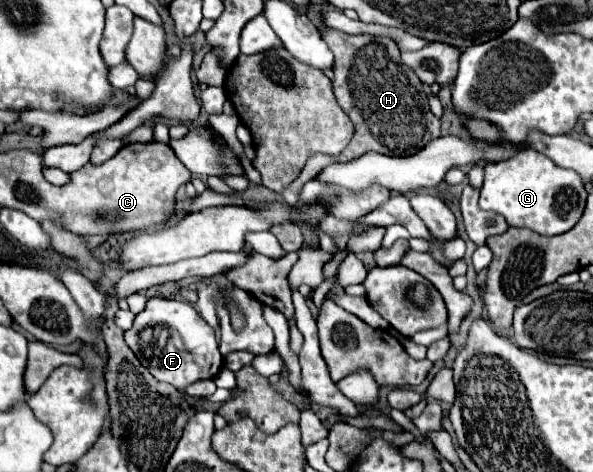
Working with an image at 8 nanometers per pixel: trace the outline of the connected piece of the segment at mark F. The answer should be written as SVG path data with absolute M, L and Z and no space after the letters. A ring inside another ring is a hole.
M149 298L143 312L135 316L133 328L125 332L127 346L135 352L141 364L149 368L149 372L167 384L173 384L177 390L185 390L189 384L205 378L215 378L217 372L223 368L223 358L217 348L215 330L197 314L197 310L185 300L173 298ZM143 328L153 330L153 344L143 346L139 332Z

